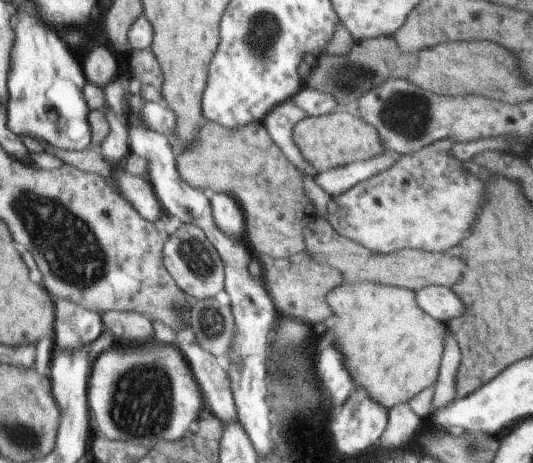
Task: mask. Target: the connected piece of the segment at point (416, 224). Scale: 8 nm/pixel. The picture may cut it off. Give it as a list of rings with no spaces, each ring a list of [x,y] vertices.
[[[442,138],[440,141],[434,142],[433,145],[427,145],[425,148],[415,151],[414,153],[401,154],[392,167],[373,175],[367,180],[359,180],[359,182],[353,186],[353,188],[347,190],[347,192],[341,193],[339,196],[331,197],[326,210],[326,216],[324,217],[325,220],[327,220],[340,235],[353,239],[356,243],[367,247],[367,250],[372,252],[389,254],[403,249],[415,249],[438,253],[454,251],[454,249],[457,250],[457,246],[459,246],[463,238],[469,235],[471,230],[473,230],[473,222],[475,222],[475,218],[477,218],[479,212],[481,212],[481,206],[483,206],[483,202],[485,202],[485,184],[483,184],[479,178],[471,176],[471,174],[463,168],[463,162],[457,160],[454,154],[451,154],[451,147],[455,142],[455,140],[450,138]]]

